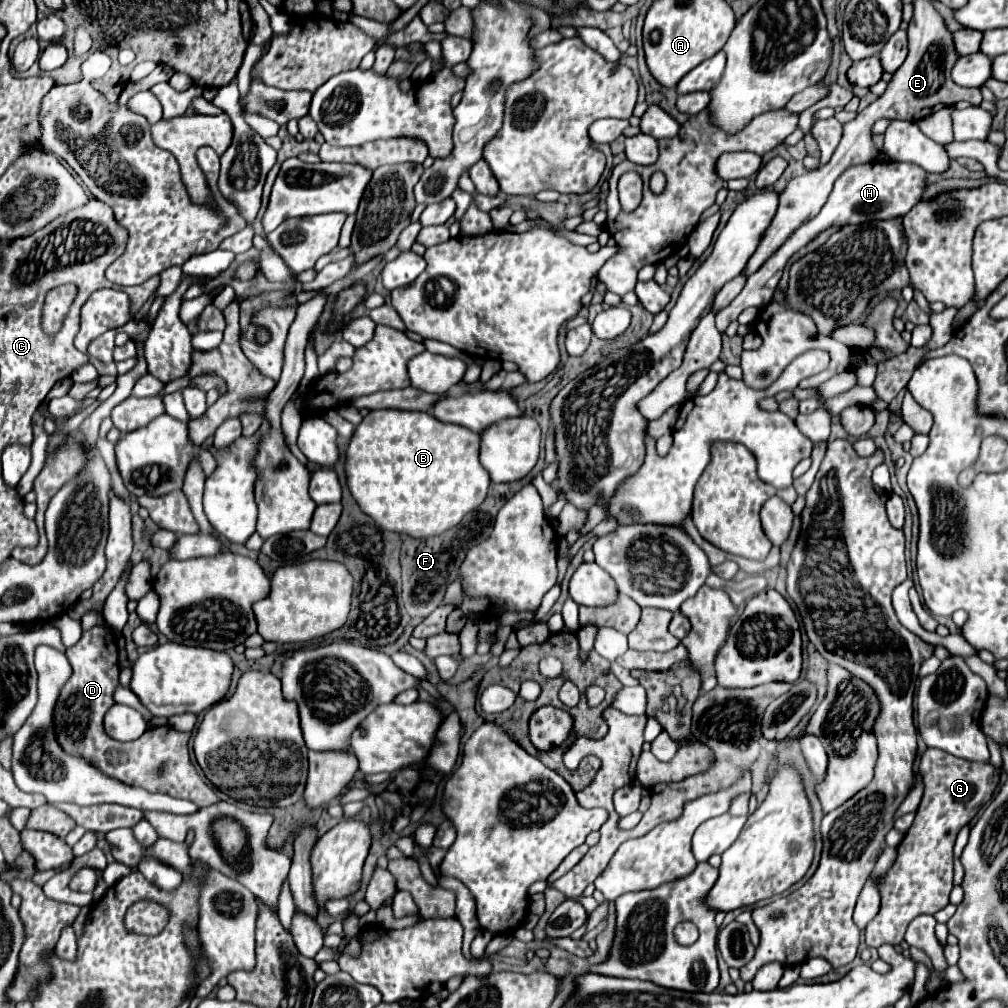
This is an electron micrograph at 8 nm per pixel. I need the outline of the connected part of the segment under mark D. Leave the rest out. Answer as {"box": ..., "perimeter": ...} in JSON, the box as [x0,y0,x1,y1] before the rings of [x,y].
{"box":[54,624,218,806],"perimeter":[[[96,624],[82,634],[78,644],[66,650],[72,664],[72,676],[60,692],[56,704],[54,724],[58,728],[58,740],[70,754],[86,756],[104,774],[118,778],[130,786],[144,788],[148,792],[168,794],[172,798],[184,798],[198,806],[218,802],[218,796],[198,776],[188,750],[190,732],[178,732],[172,726],[154,726],[132,742],[112,740],[104,732],[104,714],[114,704],[114,692],[120,684],[118,674],[118,644],[116,636],[108,630],[108,624]]]}

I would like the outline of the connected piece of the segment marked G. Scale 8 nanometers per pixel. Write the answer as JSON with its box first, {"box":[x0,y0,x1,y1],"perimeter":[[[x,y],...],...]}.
{"box":[866,748,1000,948],"perimeter":[[[928,748],[920,756],[918,772],[924,780],[924,796],[914,824],[898,846],[900,852],[894,864],[878,882],[882,908],[878,916],[866,926],[866,944],[872,948],[878,948],[880,944],[900,944],[908,924],[916,916],[936,914],[948,904],[948,896],[954,886],[952,848],[956,834],[976,816],[982,804],[992,800],[992,792],[1000,780],[1000,772],[992,768],[992,764],[962,760],[936,748]]]}

